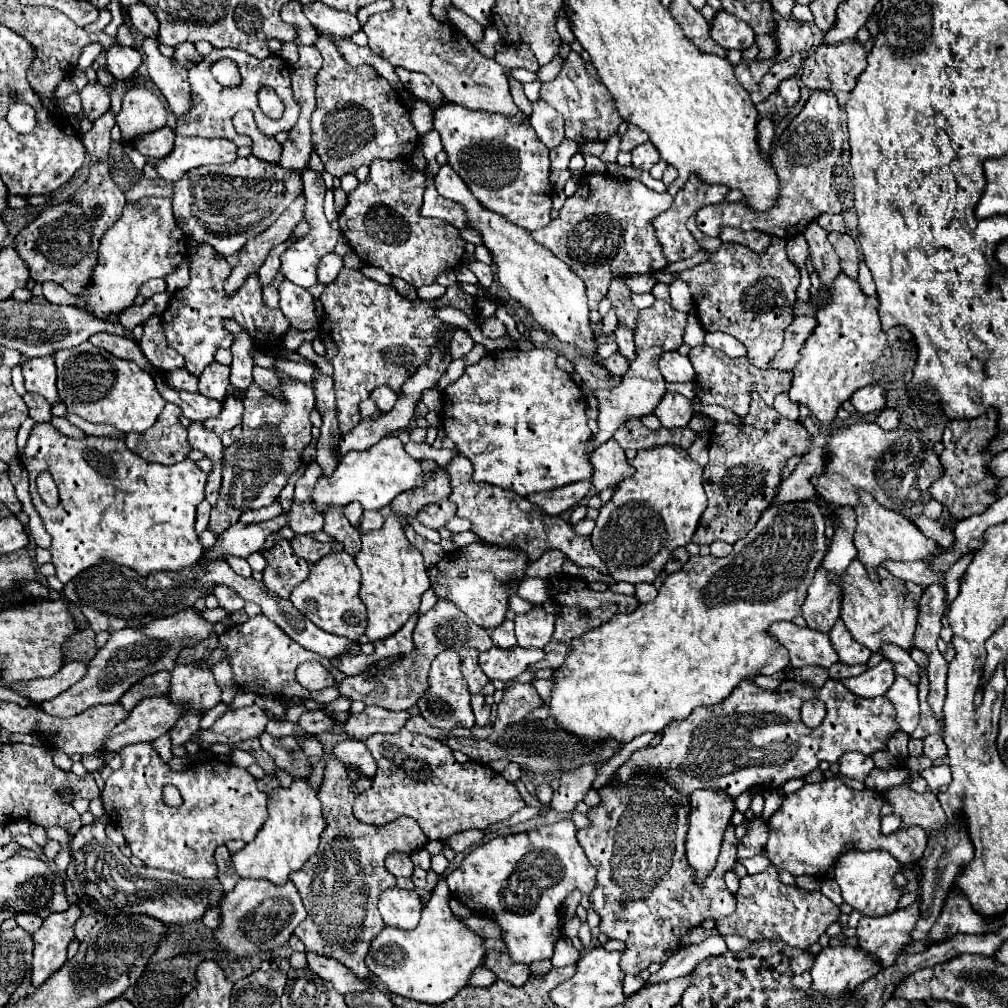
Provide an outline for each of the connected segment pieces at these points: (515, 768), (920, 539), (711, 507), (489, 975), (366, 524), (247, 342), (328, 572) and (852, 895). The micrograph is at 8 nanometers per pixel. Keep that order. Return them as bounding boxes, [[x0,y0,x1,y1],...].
[[502,762,522,782],[854,490,938,568],[692,400,808,546],[472,968,496,986],[360,512,384,532],[226,320,254,392],[290,552,366,642],[834,850,902,916]]

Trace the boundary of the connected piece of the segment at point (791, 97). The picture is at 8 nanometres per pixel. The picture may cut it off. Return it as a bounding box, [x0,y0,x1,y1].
[778,78,800,106]

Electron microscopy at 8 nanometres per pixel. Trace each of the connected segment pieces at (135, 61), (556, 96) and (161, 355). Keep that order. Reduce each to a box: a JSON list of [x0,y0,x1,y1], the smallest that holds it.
[[106,44,142,80],[540,52,622,144],[140,316,184,372]]

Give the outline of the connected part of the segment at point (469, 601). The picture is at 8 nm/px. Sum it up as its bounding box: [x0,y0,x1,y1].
[428,542,530,628]

